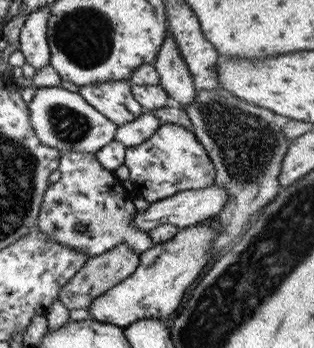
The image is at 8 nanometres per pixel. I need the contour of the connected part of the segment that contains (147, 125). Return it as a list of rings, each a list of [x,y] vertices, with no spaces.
[[[143,111],[135,119],[118,125],[114,138],[126,148],[143,143],[161,124],[153,114]]]

